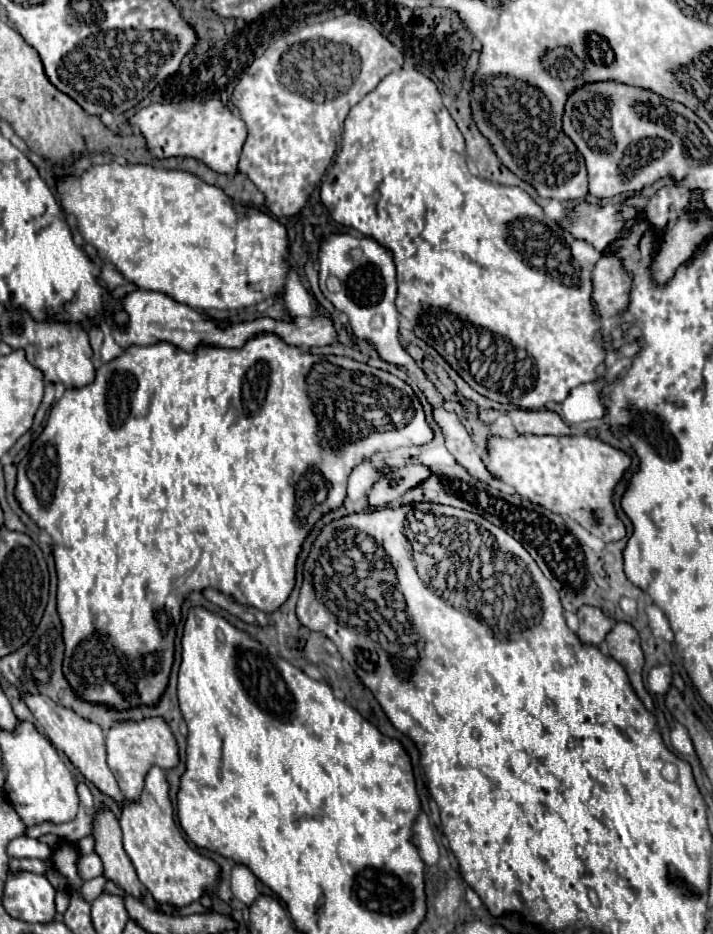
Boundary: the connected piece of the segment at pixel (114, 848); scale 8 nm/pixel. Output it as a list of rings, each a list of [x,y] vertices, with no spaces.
[[[99,807],[93,817],[91,837],[95,839],[95,853],[103,861],[103,873],[109,881],[121,887],[127,895],[141,899],[147,889],[137,879],[137,873],[121,843],[121,827],[113,811]]]

